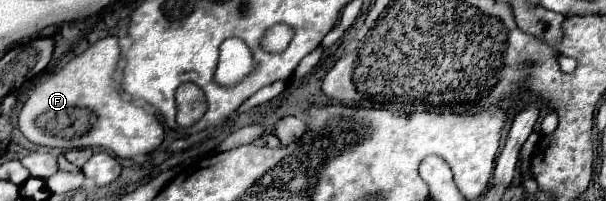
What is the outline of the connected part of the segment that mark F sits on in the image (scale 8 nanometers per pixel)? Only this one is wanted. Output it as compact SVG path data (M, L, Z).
M104 37L82 55L70 59L58 73L36 85L32 97L18 115L18 127L36 145L60 143L60 149L104 147L118 157L152 153L164 139L160 119L132 101L122 101L114 87L114 71L120 59L118 37Z

